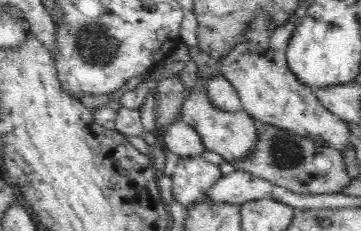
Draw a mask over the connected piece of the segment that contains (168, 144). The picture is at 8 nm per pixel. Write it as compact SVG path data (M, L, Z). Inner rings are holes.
M181 120L176 121L164 131L163 140L165 147L179 159L201 156L205 150L200 135Z

